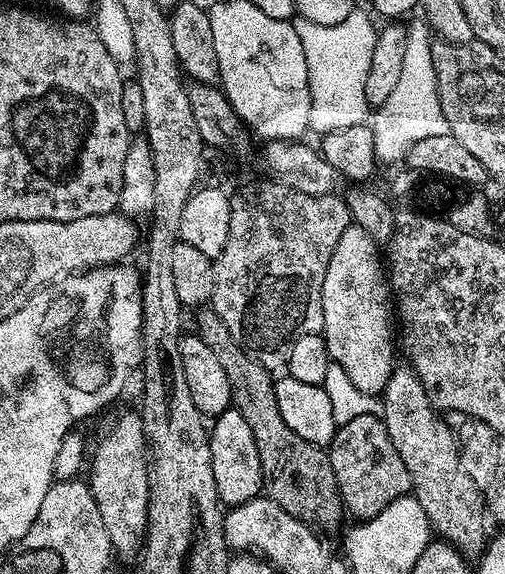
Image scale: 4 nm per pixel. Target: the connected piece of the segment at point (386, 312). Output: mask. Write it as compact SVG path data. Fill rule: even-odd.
M357 227L347 228L345 234L341 236L341 242L337 244L333 250L333 258L329 258L329 266L325 270L325 282L323 283L323 293L321 294L321 306L323 307L323 331L321 333L327 342L327 349L331 355L332 361L337 366L341 366L341 370L345 370L345 374L349 374L349 378L353 381L353 386L357 386L357 390L361 390L365 394L378 397L386 390L386 383L389 382L391 372L397 365L395 359L395 344L397 348L397 340L391 337L391 320L393 324L393 293L389 287L388 277L385 275L385 264L379 261L380 245L375 244L373 238L369 238L369 234L365 234L365 230Z

